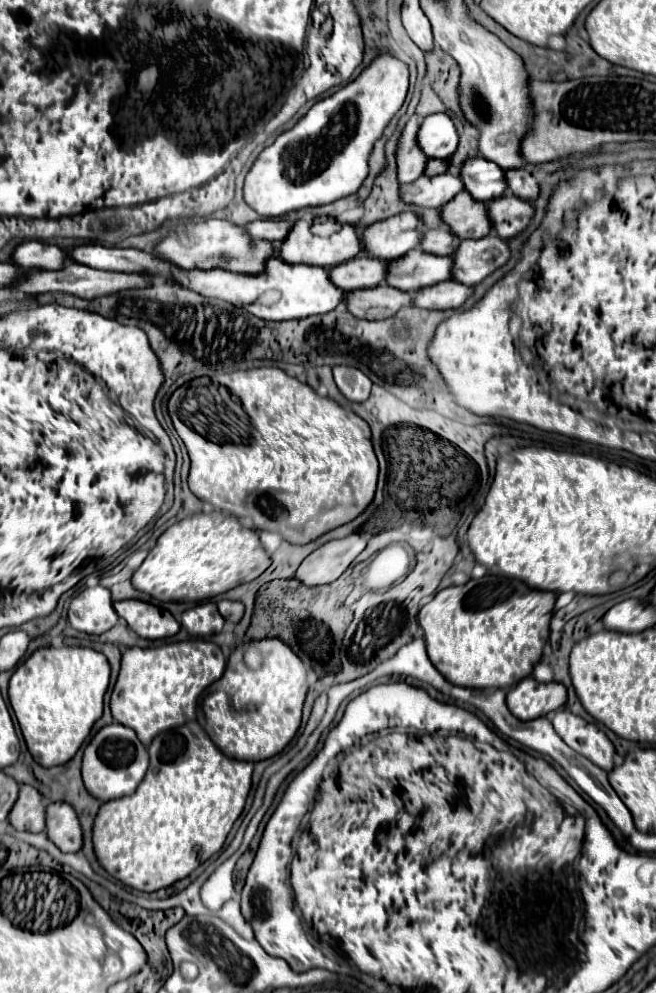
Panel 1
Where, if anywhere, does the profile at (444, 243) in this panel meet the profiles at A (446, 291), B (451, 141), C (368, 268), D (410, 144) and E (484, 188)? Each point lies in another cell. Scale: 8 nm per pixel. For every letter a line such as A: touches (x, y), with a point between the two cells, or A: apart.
A: apart
B: apart
C: apart
D: apart
E: apart

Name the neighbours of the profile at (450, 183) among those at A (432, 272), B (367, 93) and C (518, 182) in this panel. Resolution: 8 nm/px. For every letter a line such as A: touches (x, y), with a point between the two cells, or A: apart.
A: apart
B: apart
C: apart

